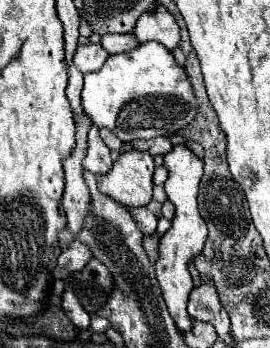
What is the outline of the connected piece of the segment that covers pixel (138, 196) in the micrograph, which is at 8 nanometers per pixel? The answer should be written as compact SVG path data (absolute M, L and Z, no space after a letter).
M129 149L105 177L99 177L99 191L125 207L145 207L153 199L153 169L149 153Z

